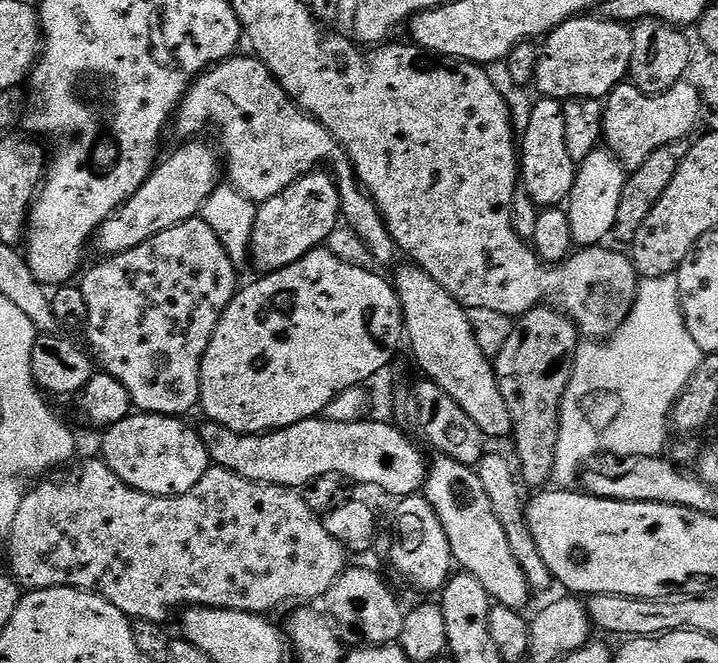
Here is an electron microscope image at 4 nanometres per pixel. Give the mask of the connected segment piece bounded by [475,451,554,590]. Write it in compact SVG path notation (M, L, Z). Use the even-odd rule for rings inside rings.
M489 451L481 458L479 464L475 465L475 470L482 478L482 486L490 497L490 506L494 506L494 514L498 514L498 522L502 526L502 530L506 530L506 542L510 542L510 551L518 561L518 566L522 566L522 574L526 574L529 589L553 587L554 581L550 574L550 566L546 566L546 562L542 562L542 554L534 543L534 534L530 534L526 496L520 493L522 484L518 479L518 472L513 461L510 462L506 457Z

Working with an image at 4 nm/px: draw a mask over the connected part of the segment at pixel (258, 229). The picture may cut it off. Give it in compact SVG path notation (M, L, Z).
M317 170L298 178L298 182L286 186L286 190L282 190L282 194L274 194L274 198L263 201L257 207L254 234L252 235L253 255L250 262L251 267L256 267L257 273L267 274L277 272L294 262L298 262L306 254L313 252L315 248L329 243L327 240L331 238L332 231L335 230L336 223L339 220L341 223L342 205L336 179L332 177L331 172Z

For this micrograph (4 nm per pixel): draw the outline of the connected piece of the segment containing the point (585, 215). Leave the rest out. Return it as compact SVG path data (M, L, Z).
M607 146L595 148L590 158L579 161L572 192L566 201L566 211L570 218L570 234L577 249L594 248L605 243L607 236L616 231L618 205L622 202L622 190L626 186L629 173L624 163Z

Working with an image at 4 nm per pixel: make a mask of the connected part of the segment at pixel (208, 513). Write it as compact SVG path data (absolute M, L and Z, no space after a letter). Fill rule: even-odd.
M96 458L96 460L84 460L81 464L73 463L71 466L65 467L63 470L56 470L47 478L41 479L33 488L29 487L25 491L22 498L22 506L18 506L18 514L14 517L14 526L8 533L6 533L6 540L8 540L8 560L12 563L10 575L21 589L29 592L37 592L38 590L46 590L47 588L77 588L83 592L93 592L96 596L101 596L106 602L110 602L114 606L118 606L118 610L122 610L122 614L131 618L132 620L149 620L150 622L158 622L159 624L167 625L168 619L172 616L172 608L183 610L189 606L193 608L229 608L230 610L242 610L243 612L258 612L261 614L272 614L275 608L284 608L287 604L291 606L300 606L305 602L312 602L308 600L316 600L327 597L330 586L334 586L334 582L344 573L346 567L346 553L344 548L335 540L330 538L330 530L326 530L323 519L316 515L314 510L310 510L310 506L306 506L303 495L297 489L287 488L286 486L278 486L277 484L267 484L266 482L254 482L250 478L242 478L238 474L234 474L225 468L217 468L210 466L206 470L206 474L202 474L202 478L198 482L198 486L194 486L194 490L186 490L186 494L181 496L155 496L154 494L146 494L142 490L134 490L126 482L122 482L122 478L118 478L118 474L114 474L114 470L110 470L110 466L103 460L103 458Z

